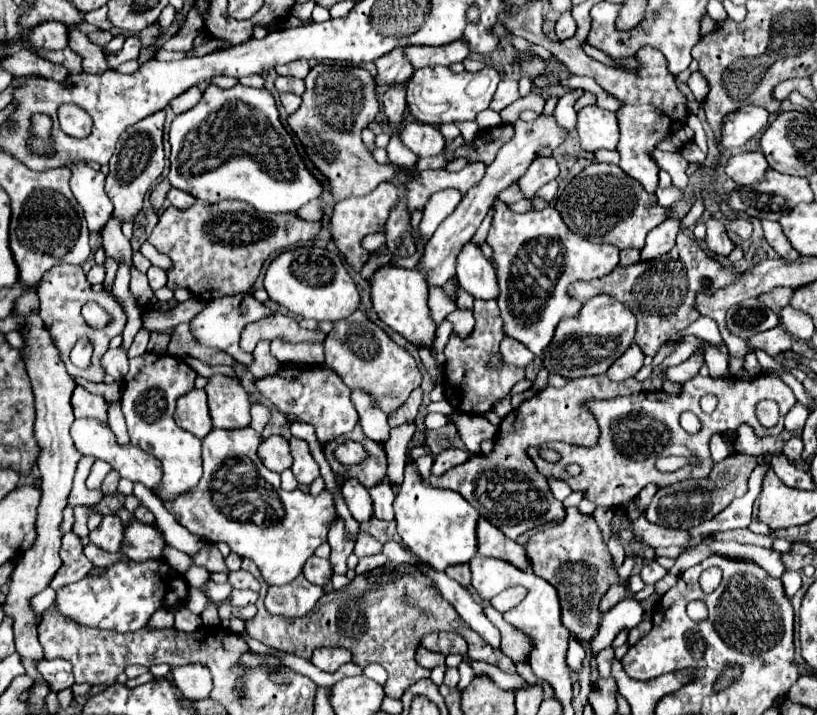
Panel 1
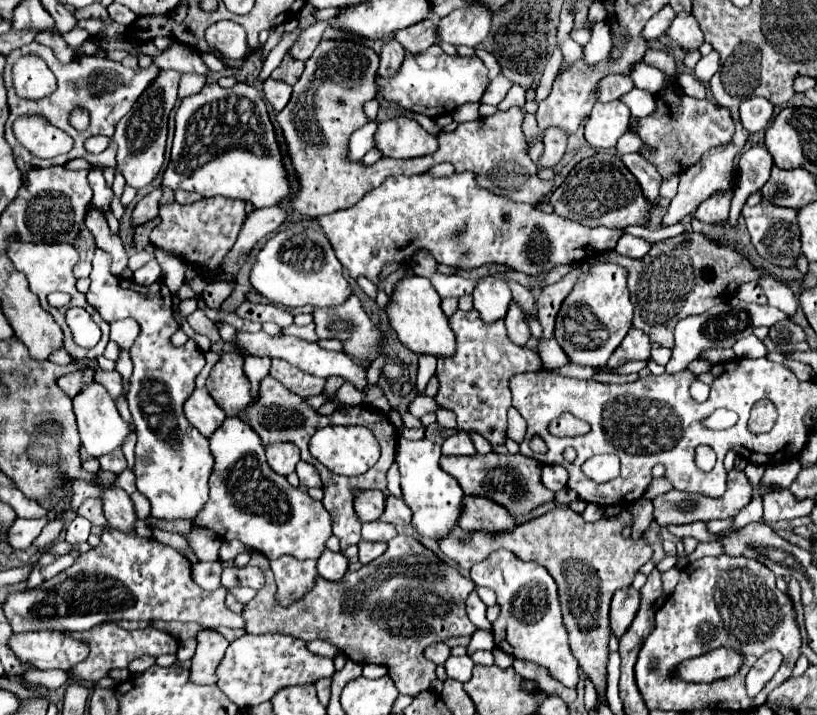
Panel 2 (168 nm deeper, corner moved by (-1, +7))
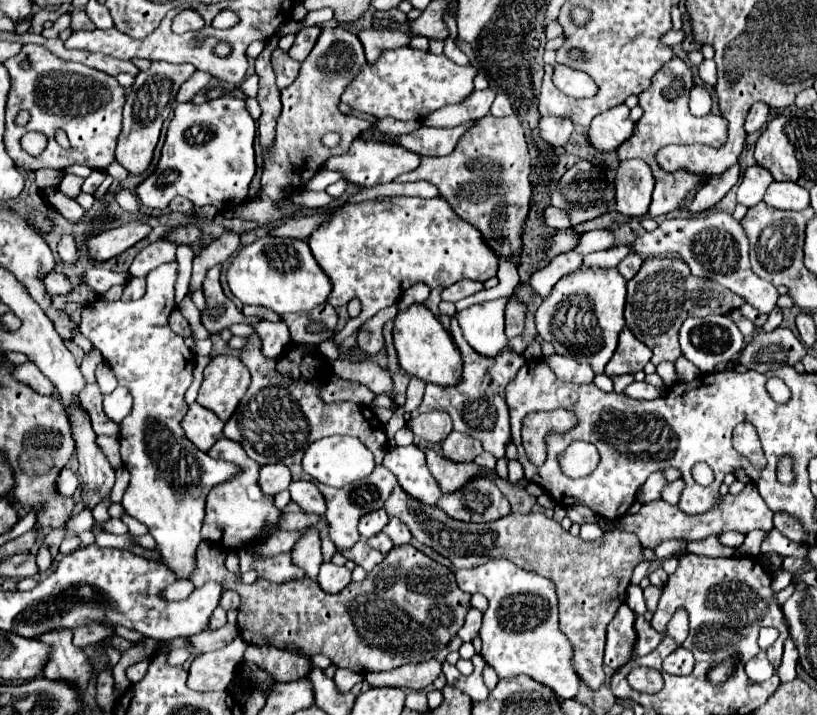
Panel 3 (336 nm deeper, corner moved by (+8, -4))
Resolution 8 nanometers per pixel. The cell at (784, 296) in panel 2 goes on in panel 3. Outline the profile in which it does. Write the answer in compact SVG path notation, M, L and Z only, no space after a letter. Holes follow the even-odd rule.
M710 209L700 217L670 217L664 219L654 231L642 233L634 241L634 251L646 257L680 257L696 277L712 279L732 293L744 297L760 313L770 313L776 307L778 291L768 281L752 273L748 261L748 237L740 221L732 217L730 211Z

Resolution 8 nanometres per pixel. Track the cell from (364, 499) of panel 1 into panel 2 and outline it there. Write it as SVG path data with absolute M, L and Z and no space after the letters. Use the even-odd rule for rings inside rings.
M353 490L353 506L363 522L373 522L385 510L385 494L381 490Z

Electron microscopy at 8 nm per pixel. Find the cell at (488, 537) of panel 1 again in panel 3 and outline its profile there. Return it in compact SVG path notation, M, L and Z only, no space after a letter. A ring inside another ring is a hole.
M484 473L476 475L456 493L442 493L438 507L450 517L466 523L490 523L510 513L510 503L492 477Z

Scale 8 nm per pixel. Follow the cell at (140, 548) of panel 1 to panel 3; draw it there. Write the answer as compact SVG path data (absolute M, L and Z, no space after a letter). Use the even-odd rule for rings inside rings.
M54 389L50 397L58 399L60 405L64 407L64 411L68 413L70 429L72 429L72 439L74 439L74 443L76 443L76 455L78 455L78 463L80 463L78 473L80 473L80 479L84 481L82 487L80 487L80 491L82 491L82 499L84 499L86 507L92 509L92 507L100 501L102 495L110 493L110 489L112 489L112 485L114 485L114 469L112 469L112 465L108 463L108 459L104 457L102 449L96 445L96 433L94 433L94 429L92 429L90 417L84 413L84 409L80 407L80 403L78 403L78 401L74 401L74 403L66 403L66 401L60 397L58 389Z

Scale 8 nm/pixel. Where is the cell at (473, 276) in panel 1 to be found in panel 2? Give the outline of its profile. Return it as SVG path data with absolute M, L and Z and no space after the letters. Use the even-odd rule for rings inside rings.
M491 274L477 280L477 286L473 290L473 306L481 314L483 322L495 322L503 318L509 302L511 290L505 280L497 280Z

